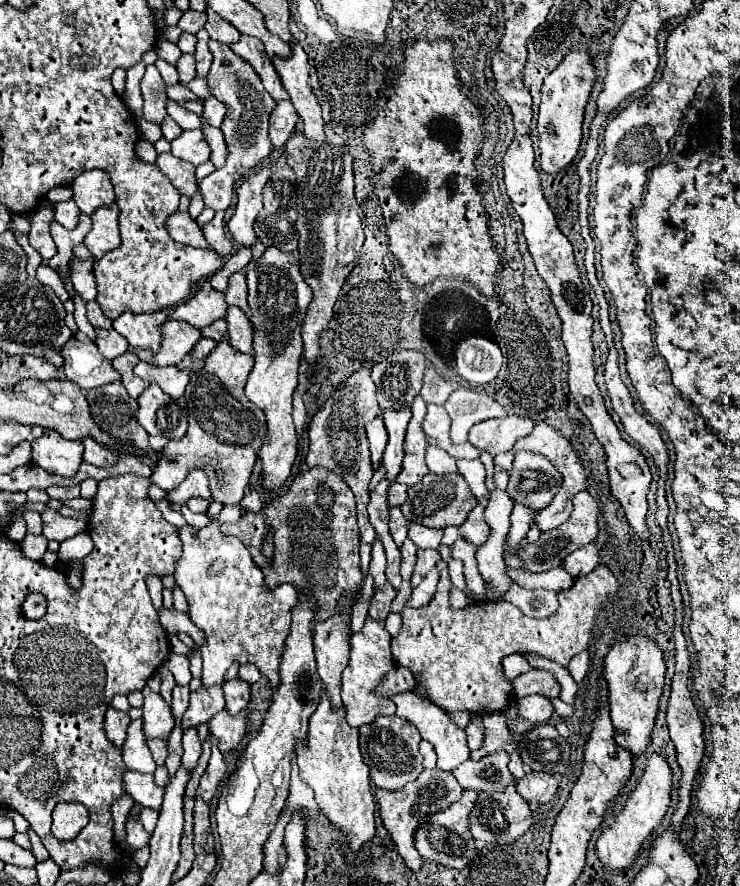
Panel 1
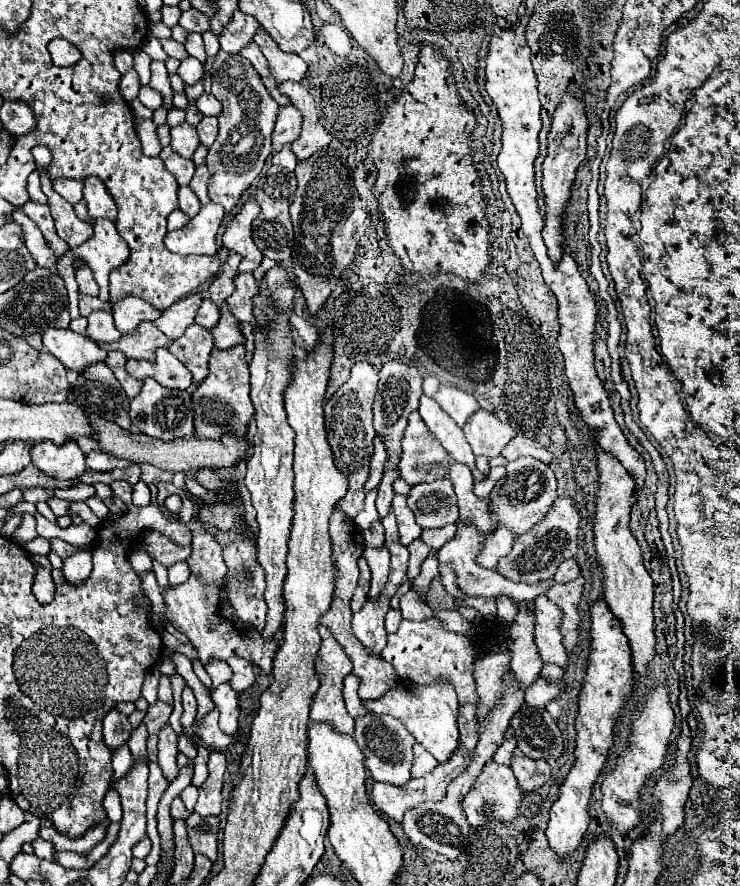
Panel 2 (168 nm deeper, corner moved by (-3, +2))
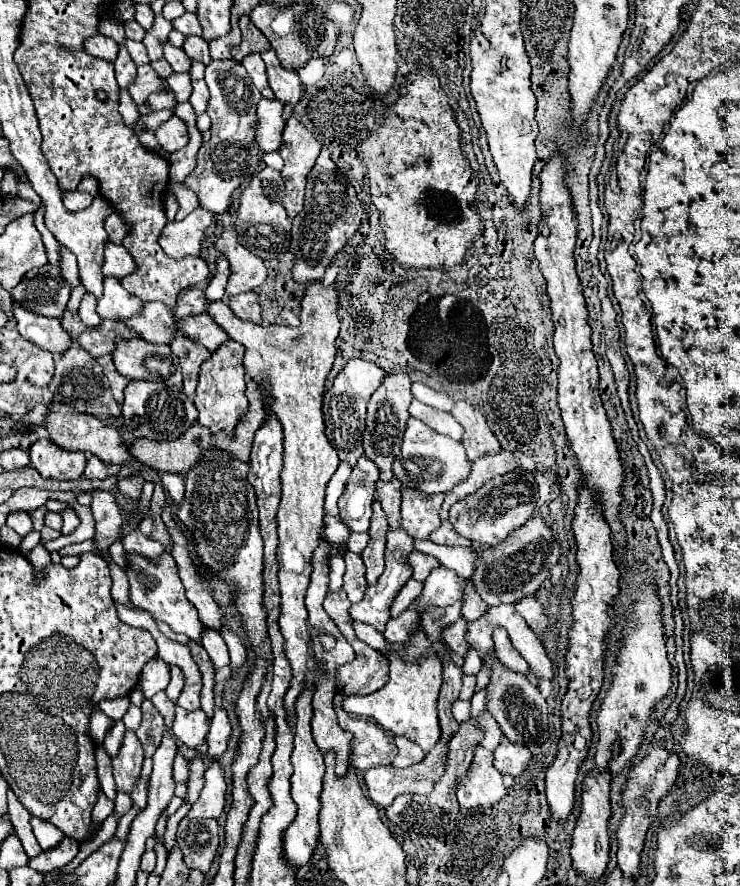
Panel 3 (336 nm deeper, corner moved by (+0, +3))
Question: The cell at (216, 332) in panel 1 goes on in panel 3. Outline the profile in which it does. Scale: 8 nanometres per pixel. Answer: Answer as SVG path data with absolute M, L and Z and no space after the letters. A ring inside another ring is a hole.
M189 289L177 299L177 307L175 307L173 315L175 317L197 315L197 313L205 311L205 305L207 305L207 299L205 299L203 291L201 289Z

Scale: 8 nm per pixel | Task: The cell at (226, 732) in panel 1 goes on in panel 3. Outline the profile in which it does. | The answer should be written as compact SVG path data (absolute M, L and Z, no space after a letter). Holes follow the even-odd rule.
M175 707L175 721L173 721L173 735L187 747L199 747L207 741L209 721L201 709L187 711L183 707Z

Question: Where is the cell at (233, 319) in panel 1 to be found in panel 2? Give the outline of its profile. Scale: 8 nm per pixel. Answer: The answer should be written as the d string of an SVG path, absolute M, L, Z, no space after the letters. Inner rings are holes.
M220 306L220 322L210 332L214 334L216 348L220 348L220 350L244 344L244 340L246 340L246 338L242 338L242 330L238 330L238 320L234 320L234 314L230 314L230 310L226 310L226 306Z

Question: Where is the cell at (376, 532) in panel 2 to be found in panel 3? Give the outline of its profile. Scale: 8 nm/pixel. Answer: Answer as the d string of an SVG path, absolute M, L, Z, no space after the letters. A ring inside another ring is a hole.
M359 457L353 467L351 477L347 479L345 491L337 501L341 521L357 533L369 531L371 503L375 497L375 481L379 479L379 469L367 457Z

